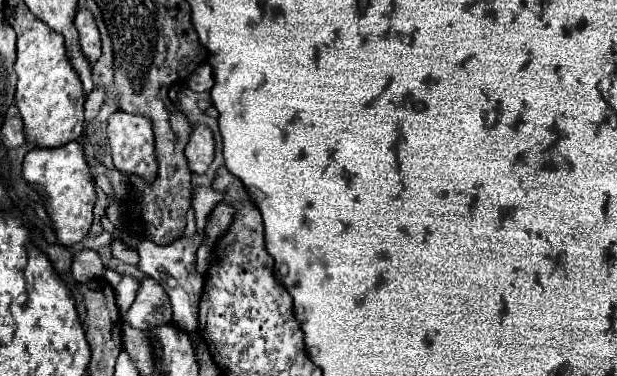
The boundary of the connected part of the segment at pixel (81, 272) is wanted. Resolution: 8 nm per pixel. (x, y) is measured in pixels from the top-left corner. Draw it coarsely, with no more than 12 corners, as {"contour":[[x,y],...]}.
{"contour":[[75,252],[71,274],[77,282],[103,276],[99,254]]}

